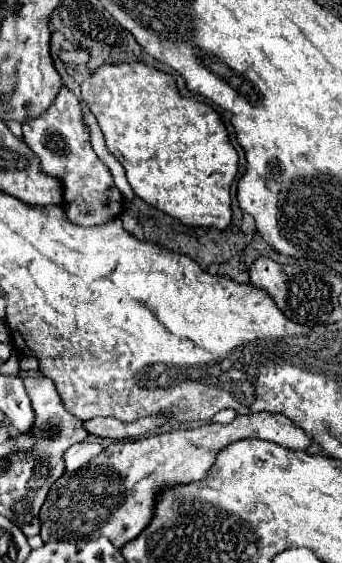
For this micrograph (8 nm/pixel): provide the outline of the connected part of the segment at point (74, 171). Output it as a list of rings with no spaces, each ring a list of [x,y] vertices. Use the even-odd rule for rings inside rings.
[[[68,88],[60,90],[54,106],[50,106],[46,114],[42,114],[42,118],[26,122],[22,126],[22,132],[26,146],[38,156],[42,172],[54,176],[62,184],[62,208],[74,224],[98,226],[122,216],[126,202],[120,190],[114,186],[110,170],[98,160],[96,152],[92,150],[90,132],[82,120],[82,106]],[[84,210],[90,210],[90,214],[84,214]]]

